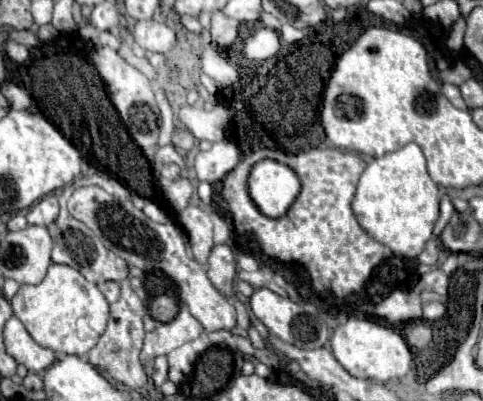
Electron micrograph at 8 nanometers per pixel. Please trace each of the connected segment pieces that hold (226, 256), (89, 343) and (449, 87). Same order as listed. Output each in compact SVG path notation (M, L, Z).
M218 244L212 248L208 258L208 278L224 296L234 292L234 278L236 278L236 260L228 246Z
M52 264L40 284L20 286L10 304L16 318L40 346L62 354L76 354L80 358L96 346L108 322L108 302L98 286L88 282L78 270L62 264Z
M444 84L444 86L442 86L442 94L444 94L456 108L466 110L466 104L464 104L464 100L462 100L462 96L460 96L458 86L454 86L454 84Z

